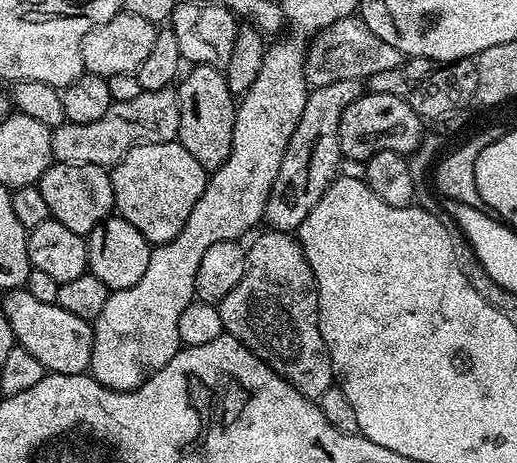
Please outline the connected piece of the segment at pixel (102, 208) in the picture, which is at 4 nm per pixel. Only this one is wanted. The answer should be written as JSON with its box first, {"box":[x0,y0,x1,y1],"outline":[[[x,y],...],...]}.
{"box":[37,163,115,237],"outline":[[[51,163],[50,168],[44,170],[44,174],[38,179],[37,185],[40,194],[44,196],[44,202],[48,202],[48,210],[51,217],[60,221],[64,226],[68,226],[68,230],[72,230],[72,234],[89,237],[90,231],[97,224],[104,223],[115,211],[114,191],[112,190],[112,182],[110,181],[110,172],[95,164]]]}

